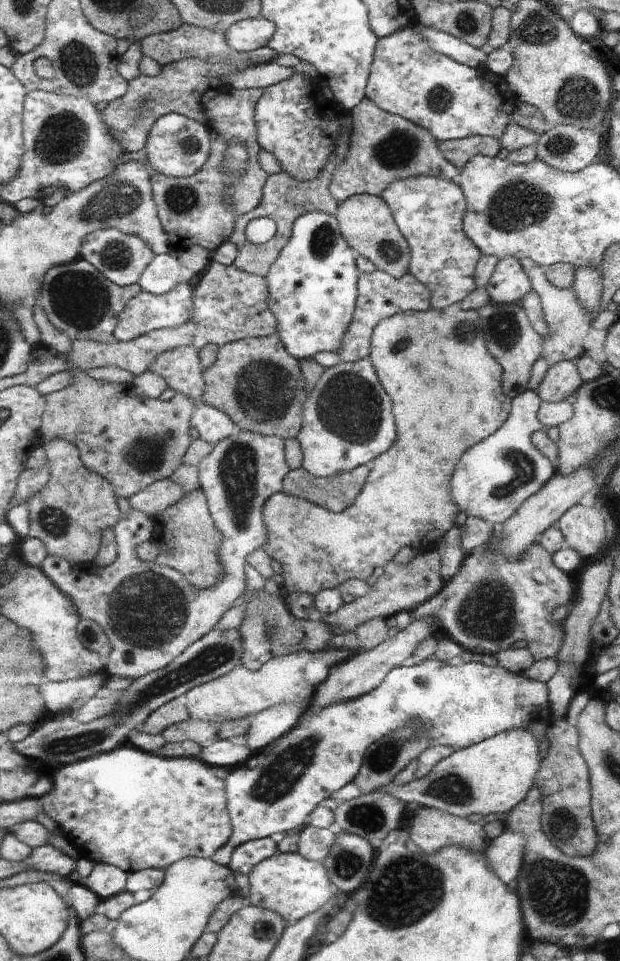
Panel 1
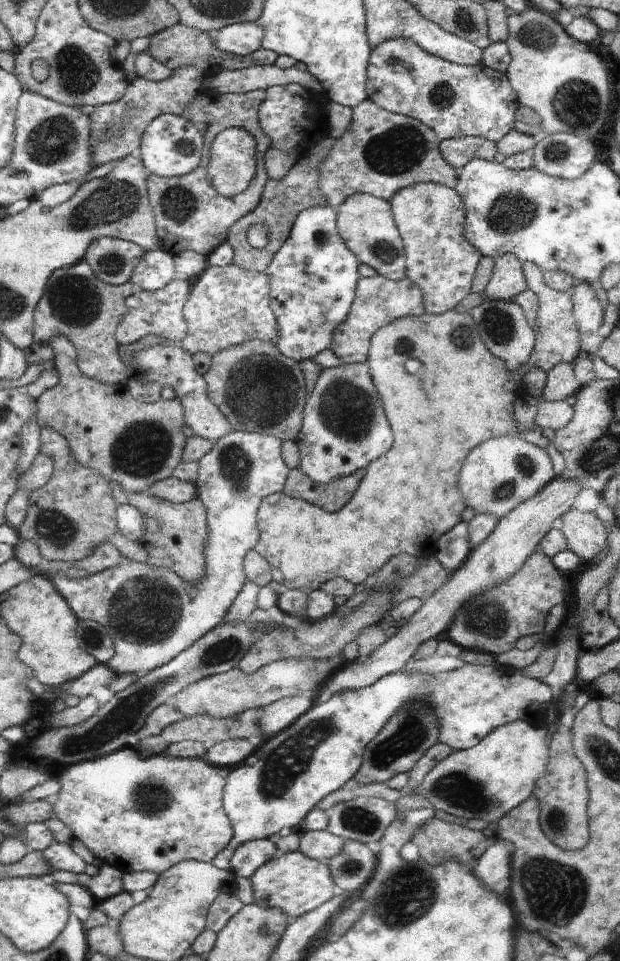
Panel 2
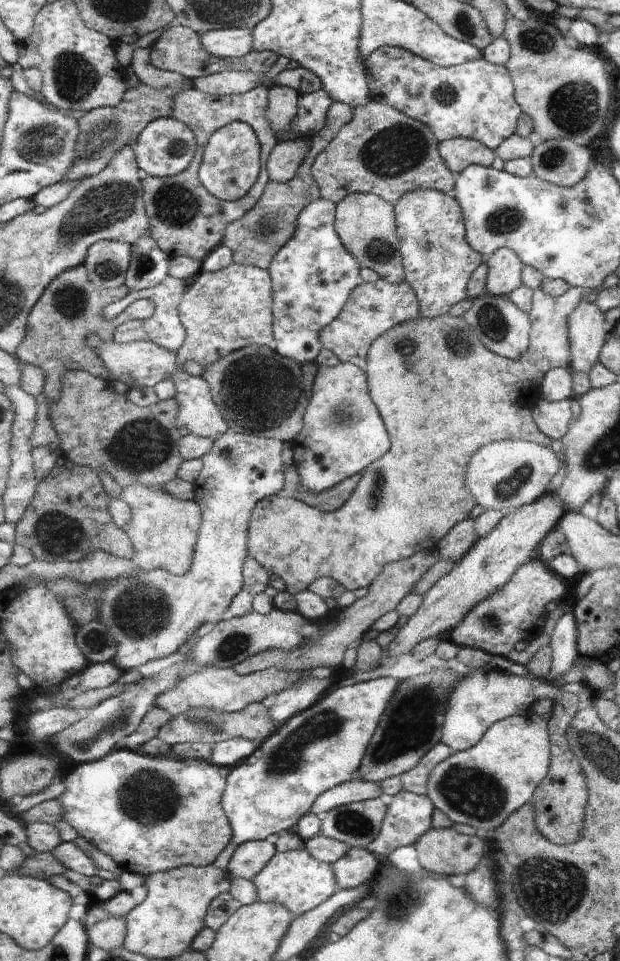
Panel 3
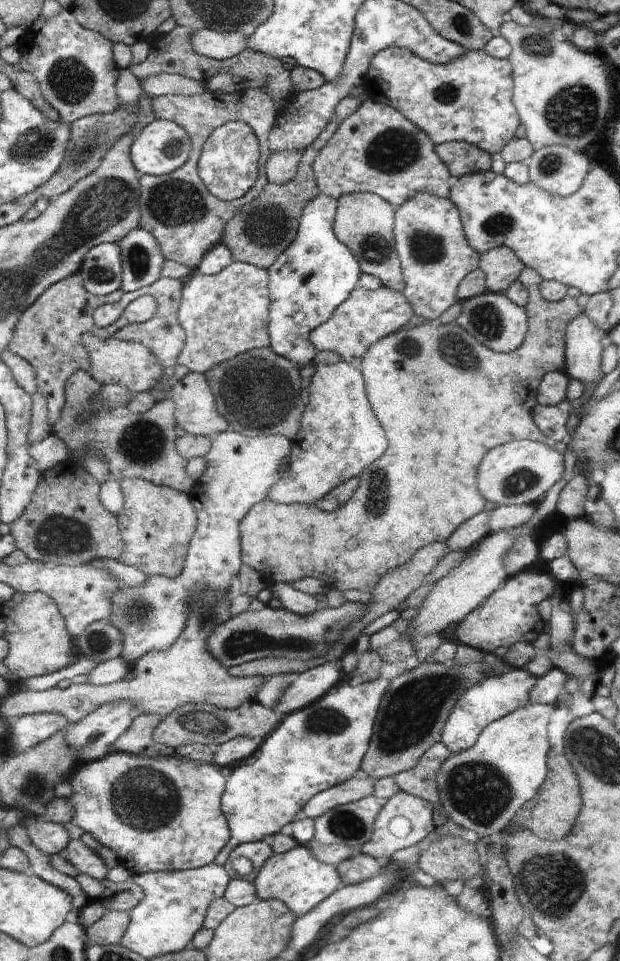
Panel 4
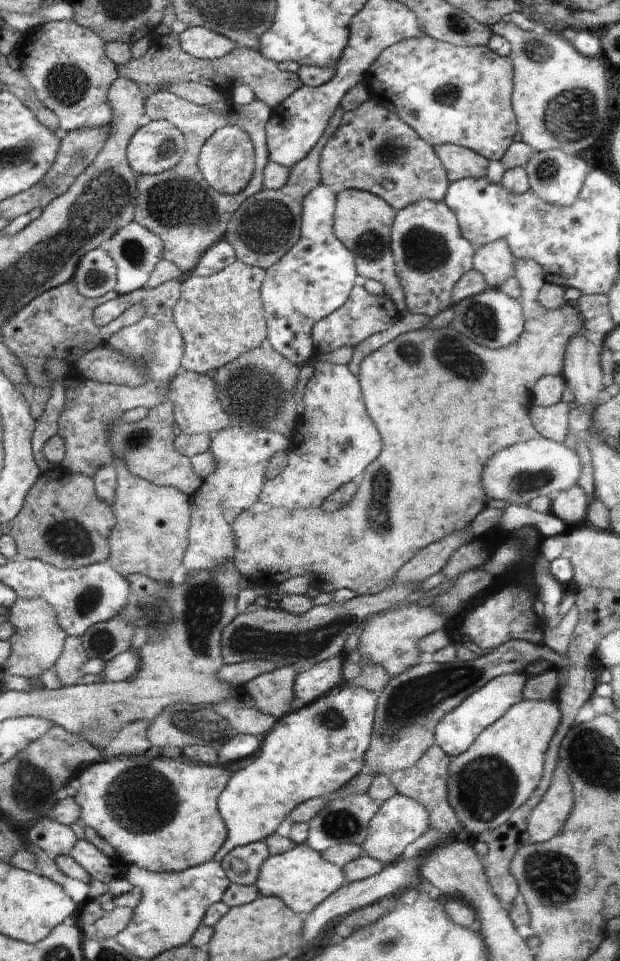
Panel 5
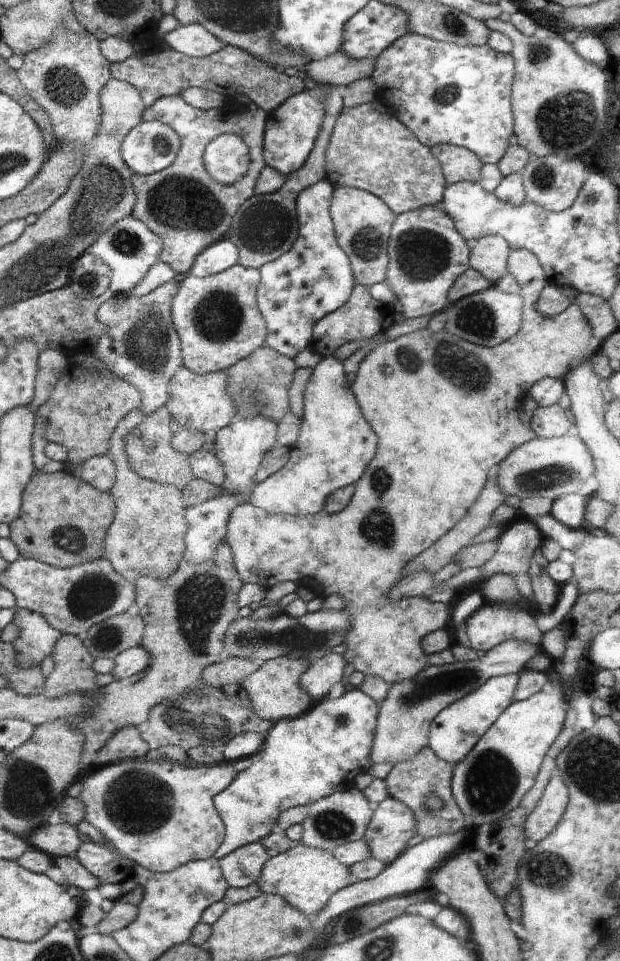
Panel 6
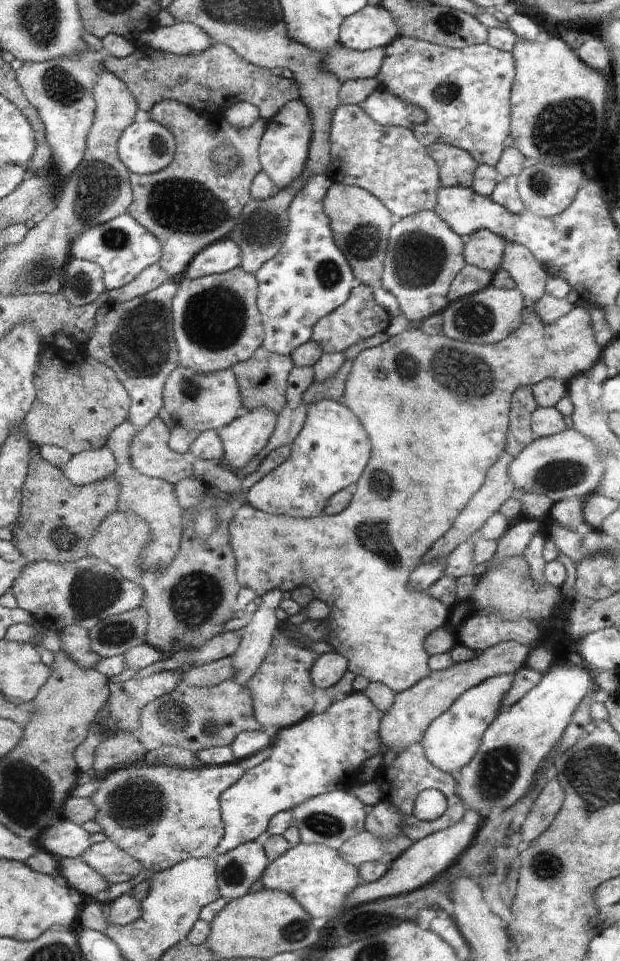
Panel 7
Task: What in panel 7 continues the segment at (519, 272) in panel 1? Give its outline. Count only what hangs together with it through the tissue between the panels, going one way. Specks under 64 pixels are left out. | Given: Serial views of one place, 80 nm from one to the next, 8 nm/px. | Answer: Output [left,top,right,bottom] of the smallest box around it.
[463,229,505,274]

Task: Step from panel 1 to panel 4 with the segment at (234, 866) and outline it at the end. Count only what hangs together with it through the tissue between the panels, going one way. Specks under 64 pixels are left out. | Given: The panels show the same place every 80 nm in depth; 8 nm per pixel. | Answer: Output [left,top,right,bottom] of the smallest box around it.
[223,841,273,882]

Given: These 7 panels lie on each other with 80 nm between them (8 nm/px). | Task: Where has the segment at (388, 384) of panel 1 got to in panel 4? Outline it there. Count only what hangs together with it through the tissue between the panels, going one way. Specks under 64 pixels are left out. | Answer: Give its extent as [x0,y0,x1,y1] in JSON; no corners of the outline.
[239,267,583,596]

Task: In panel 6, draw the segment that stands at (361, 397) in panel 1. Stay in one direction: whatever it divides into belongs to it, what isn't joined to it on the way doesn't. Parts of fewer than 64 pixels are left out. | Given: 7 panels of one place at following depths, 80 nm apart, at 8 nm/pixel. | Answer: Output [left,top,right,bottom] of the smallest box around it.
[249,355,376,515]

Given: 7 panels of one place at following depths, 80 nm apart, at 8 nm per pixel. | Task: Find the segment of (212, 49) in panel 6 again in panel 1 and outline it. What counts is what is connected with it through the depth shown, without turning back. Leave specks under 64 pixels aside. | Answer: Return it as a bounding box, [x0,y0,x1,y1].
[224,16,276,51]

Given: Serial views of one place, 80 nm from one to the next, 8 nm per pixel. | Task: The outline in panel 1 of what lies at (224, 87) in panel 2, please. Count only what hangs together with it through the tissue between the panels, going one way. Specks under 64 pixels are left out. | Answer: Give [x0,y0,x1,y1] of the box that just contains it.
[225,60,296,89]

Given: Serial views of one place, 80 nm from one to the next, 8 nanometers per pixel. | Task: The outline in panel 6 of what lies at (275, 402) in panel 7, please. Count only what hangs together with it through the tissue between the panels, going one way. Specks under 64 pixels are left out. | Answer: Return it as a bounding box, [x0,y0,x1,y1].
[225,344,297,423]

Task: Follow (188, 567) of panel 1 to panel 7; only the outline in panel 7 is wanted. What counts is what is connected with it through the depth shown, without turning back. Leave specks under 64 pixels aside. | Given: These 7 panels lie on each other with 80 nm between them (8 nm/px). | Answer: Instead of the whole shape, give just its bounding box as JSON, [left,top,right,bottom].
[106,420,184,574]

